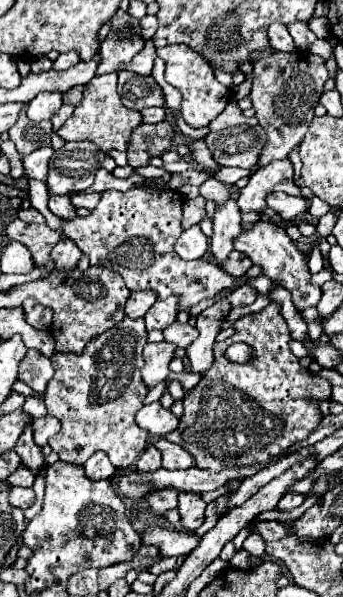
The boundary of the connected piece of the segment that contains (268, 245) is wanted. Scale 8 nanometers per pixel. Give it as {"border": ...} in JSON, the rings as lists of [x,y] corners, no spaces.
{"border":[[[258,220],[252,228],[248,228],[248,230],[242,228],[240,236],[234,240],[234,250],[246,254],[254,264],[262,266],[264,276],[268,276],[270,280],[280,282],[282,286],[286,286],[286,290],[292,294],[292,302],[294,302],[296,310],[302,312],[304,308],[318,304],[322,290],[318,286],[310,284],[310,270],[308,270],[306,256],[288,238],[284,228],[280,228],[280,226],[272,224],[272,222]]]}

